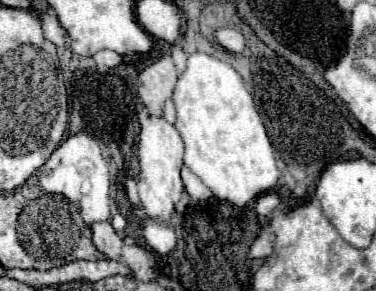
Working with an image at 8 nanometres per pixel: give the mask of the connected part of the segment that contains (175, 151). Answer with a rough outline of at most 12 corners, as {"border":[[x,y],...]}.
{"border":[[138,108],[142,220],[168,222],[184,190],[184,144],[162,116]]}

